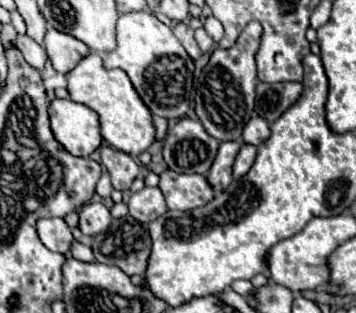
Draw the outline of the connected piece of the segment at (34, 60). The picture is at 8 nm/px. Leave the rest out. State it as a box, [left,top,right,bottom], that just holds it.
[16,34,48,70]

